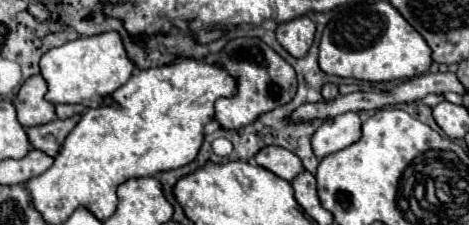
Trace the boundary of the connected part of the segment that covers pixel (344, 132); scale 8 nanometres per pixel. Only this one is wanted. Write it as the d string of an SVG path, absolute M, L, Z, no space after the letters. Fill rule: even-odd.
M355 112L335 116L331 122L323 122L311 138L313 152L321 160L333 152L339 152L361 140L361 118Z

